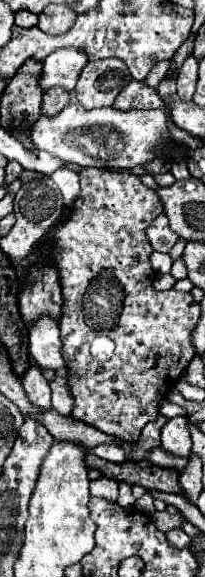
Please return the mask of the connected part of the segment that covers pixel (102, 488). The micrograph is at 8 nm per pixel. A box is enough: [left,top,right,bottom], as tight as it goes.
[91,477,117,501]

